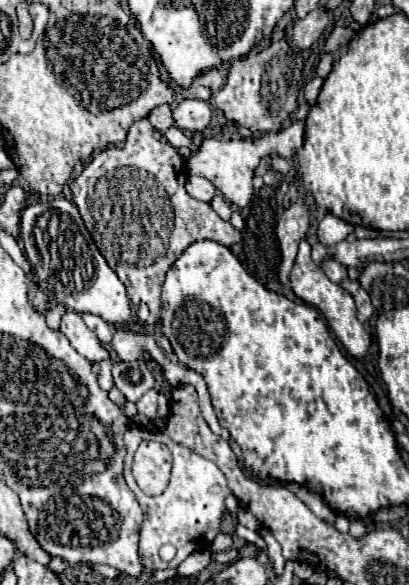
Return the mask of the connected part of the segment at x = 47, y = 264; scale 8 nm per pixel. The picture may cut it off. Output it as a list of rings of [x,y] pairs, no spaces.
[[[64,197],[38,201],[22,211],[20,237],[24,241],[26,259],[34,267],[34,279],[58,295],[58,299],[76,313],[92,313],[110,325],[126,325],[132,321],[126,289],[116,273],[100,255],[90,233],[86,231],[76,205]]]

